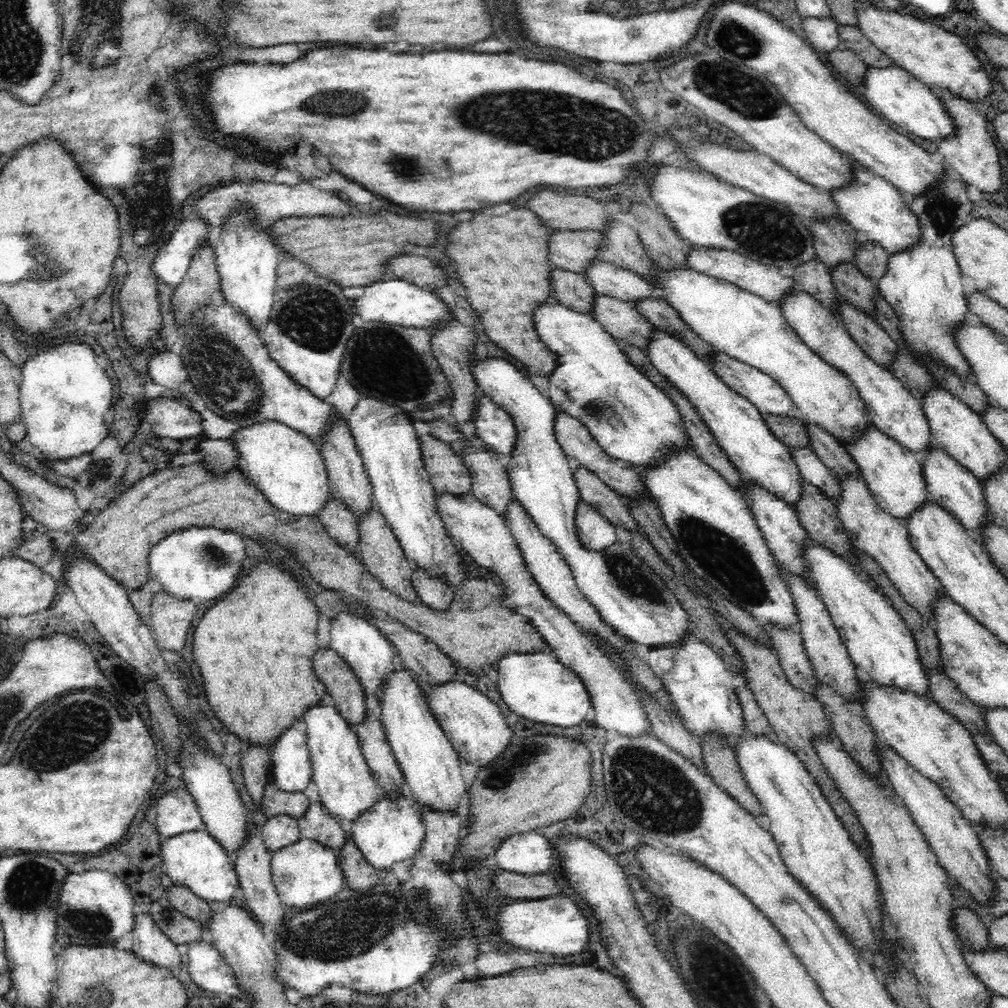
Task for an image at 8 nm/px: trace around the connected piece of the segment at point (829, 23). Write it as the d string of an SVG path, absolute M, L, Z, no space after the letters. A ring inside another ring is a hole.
M805 18L802 19L802 28L806 33L806 41L816 50L832 52L840 49L838 26L839 23L832 19Z

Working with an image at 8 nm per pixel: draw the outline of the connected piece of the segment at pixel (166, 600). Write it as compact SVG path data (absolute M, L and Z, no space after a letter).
M165 590L153 594L149 621L158 646L182 650L196 610L198 602L192 598L176 598Z

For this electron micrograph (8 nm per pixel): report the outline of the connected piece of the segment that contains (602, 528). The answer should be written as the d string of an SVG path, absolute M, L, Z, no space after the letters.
M581 499L576 506L575 523L578 538L588 550L604 550L618 540L617 526Z

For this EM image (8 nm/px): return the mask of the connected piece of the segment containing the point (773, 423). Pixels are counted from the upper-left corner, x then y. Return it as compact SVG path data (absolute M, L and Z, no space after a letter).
M764 413L763 417L770 430L792 449L811 448L806 421L796 413L786 416Z

